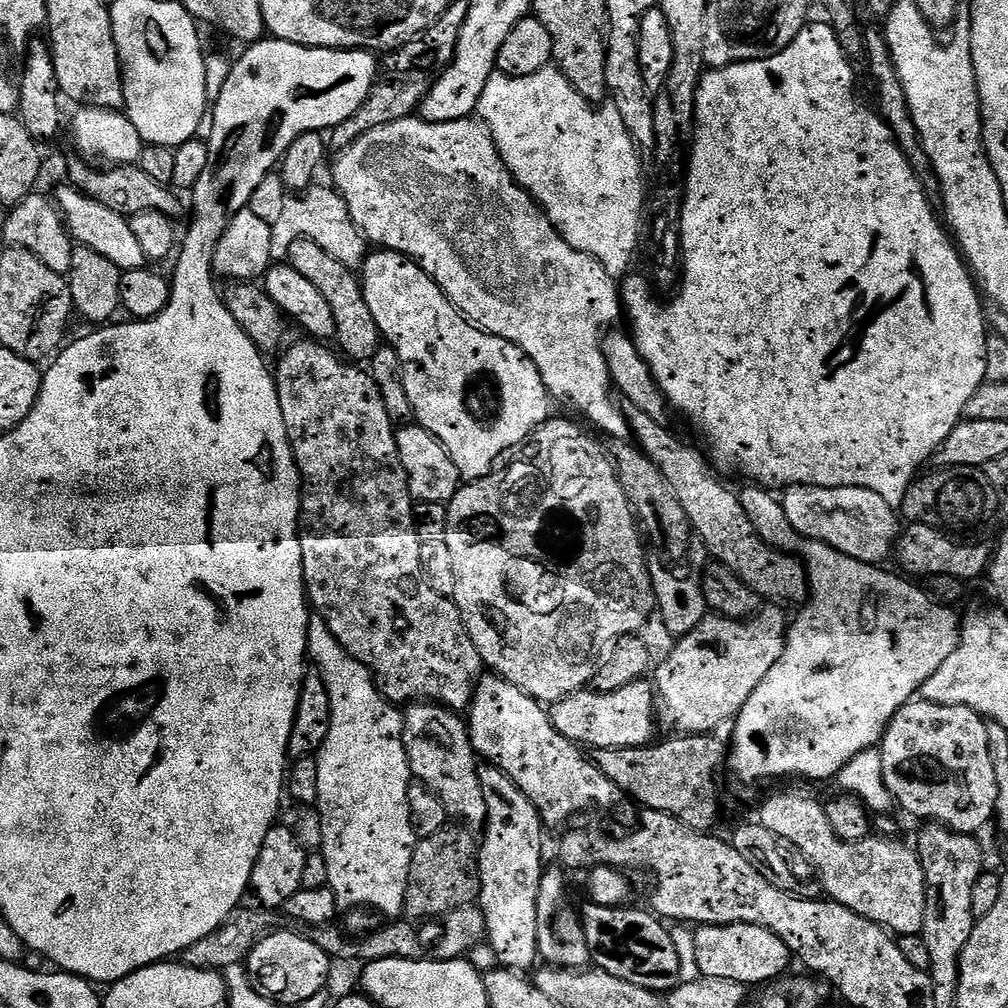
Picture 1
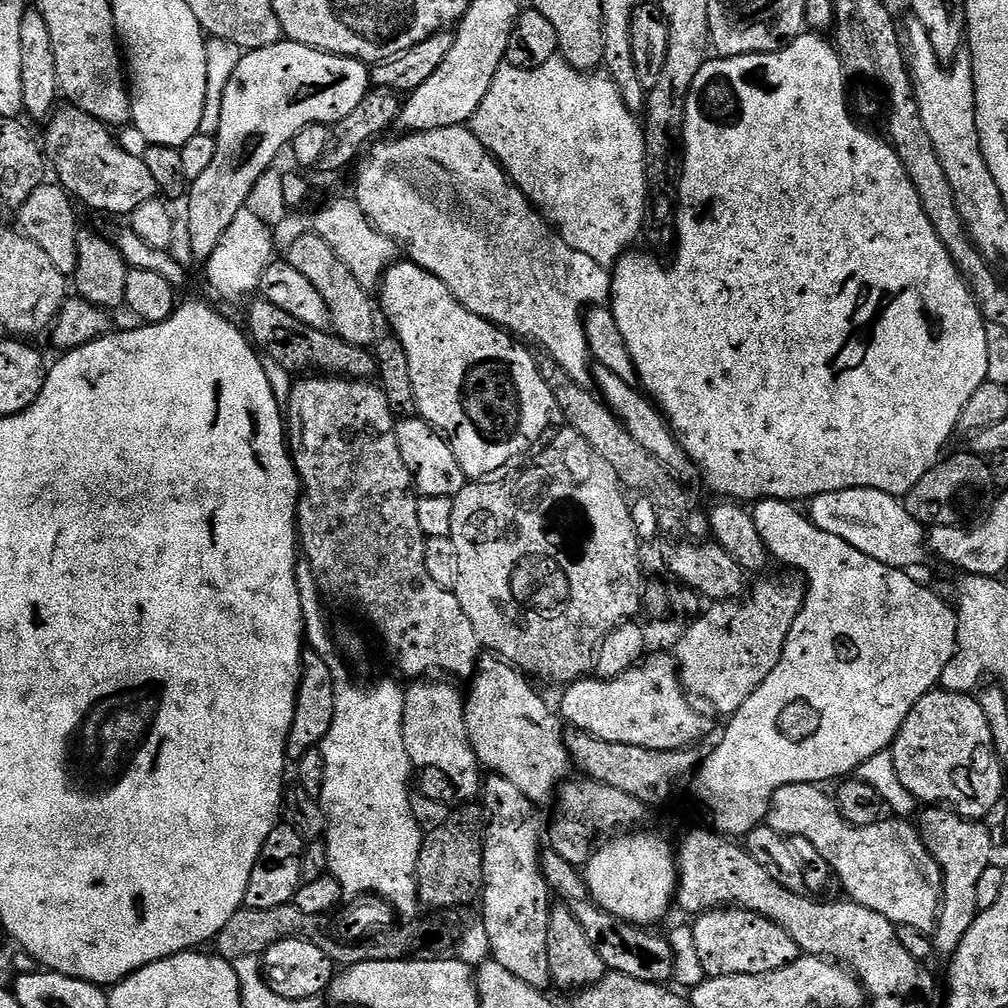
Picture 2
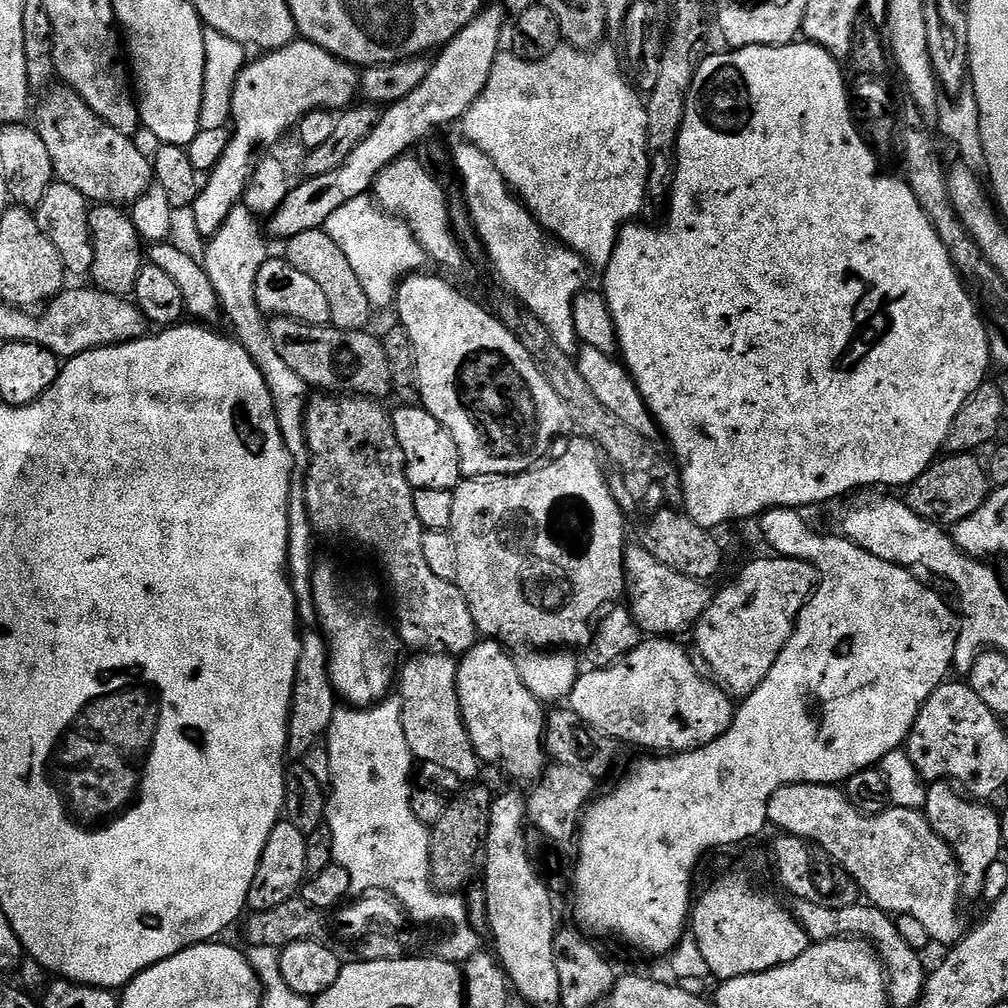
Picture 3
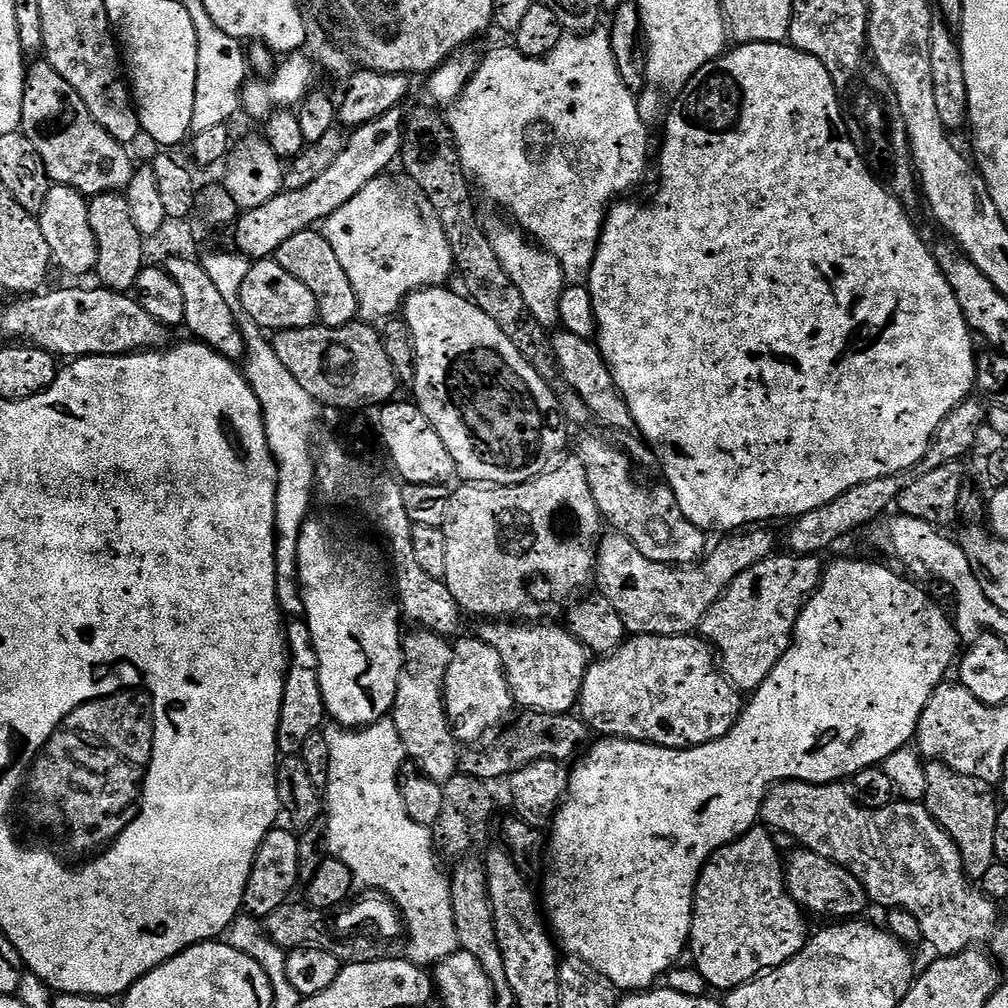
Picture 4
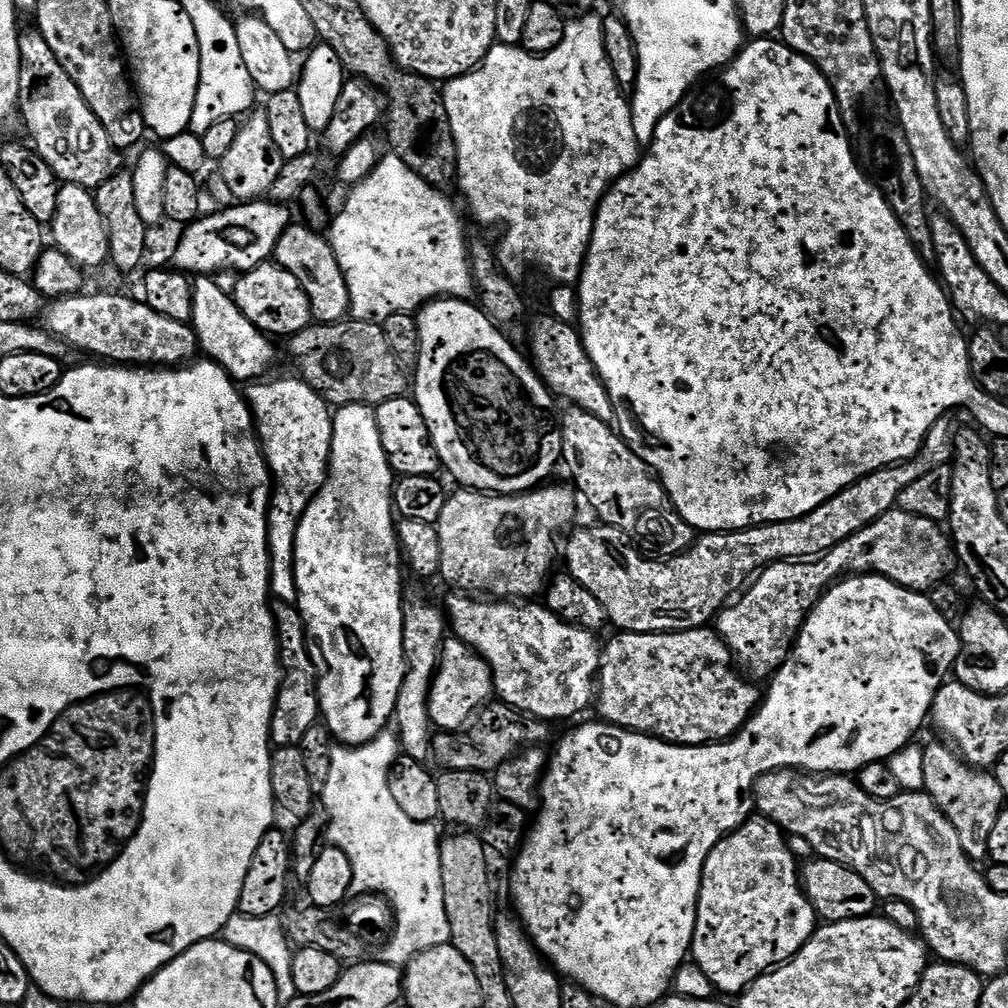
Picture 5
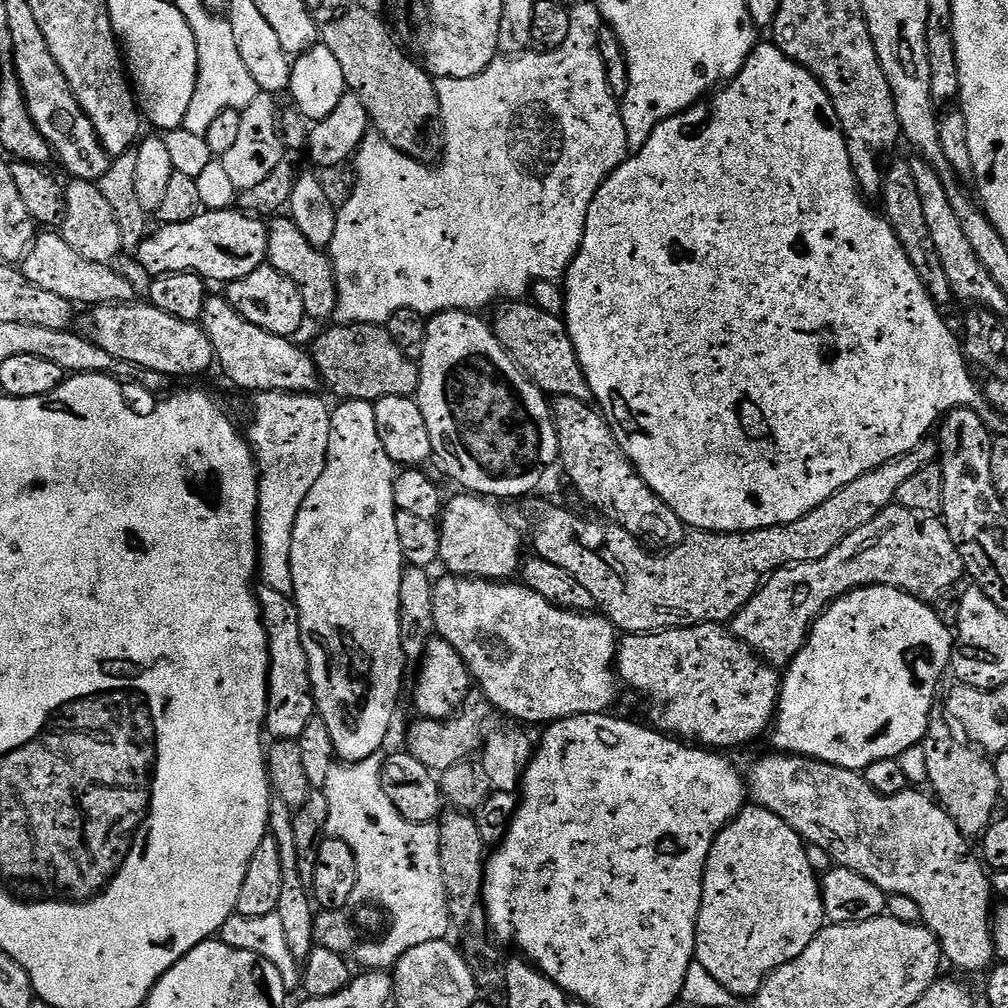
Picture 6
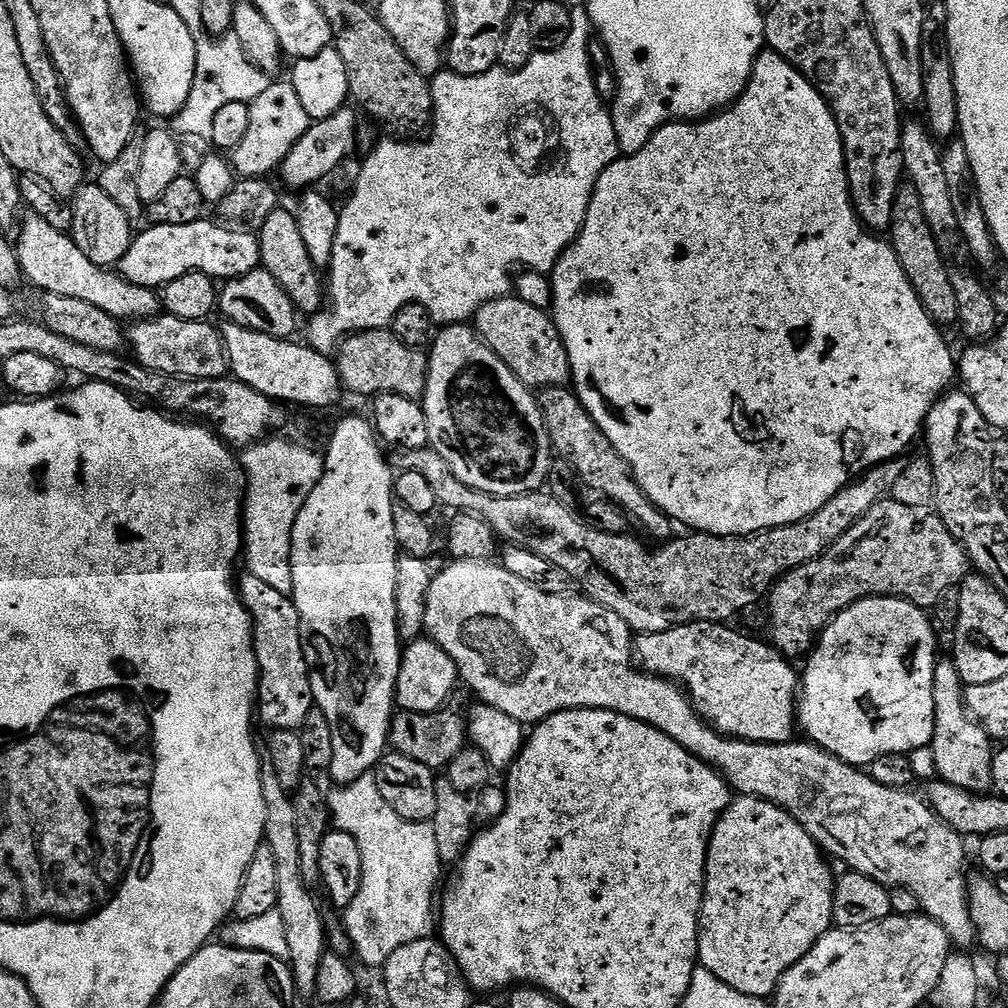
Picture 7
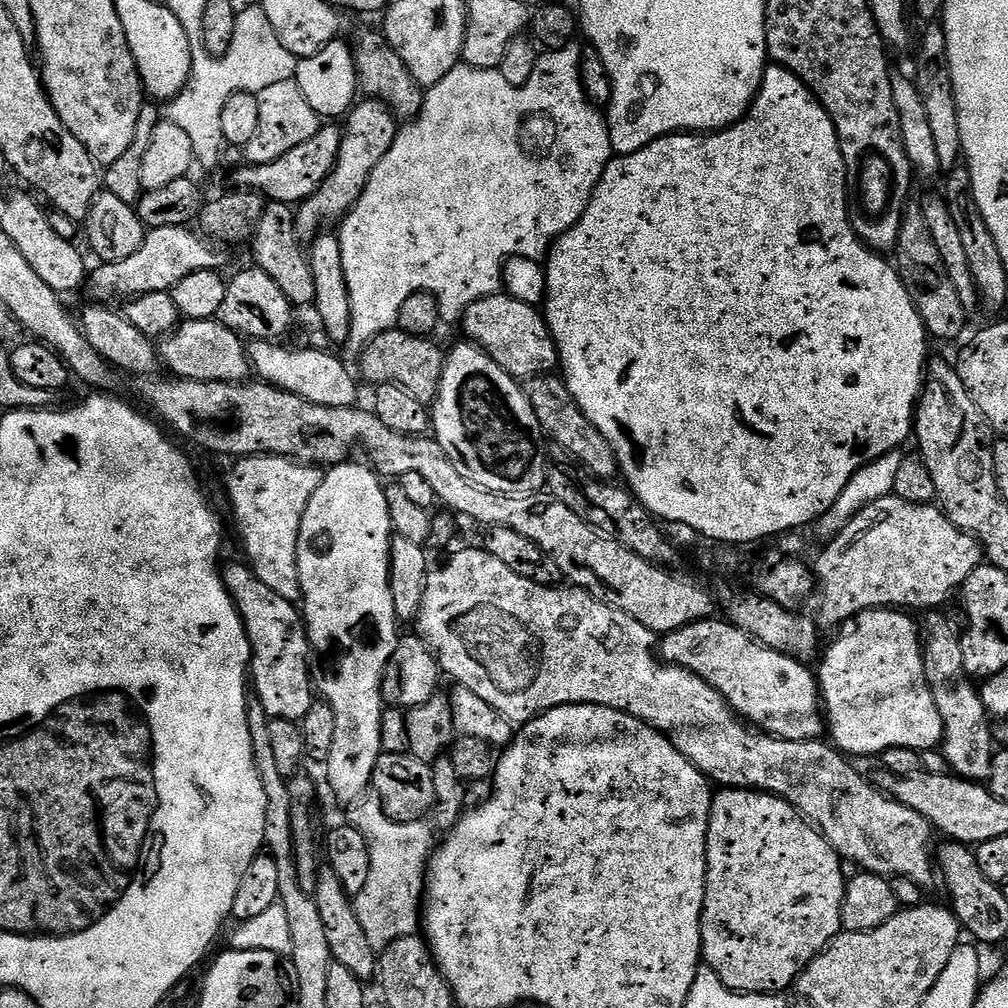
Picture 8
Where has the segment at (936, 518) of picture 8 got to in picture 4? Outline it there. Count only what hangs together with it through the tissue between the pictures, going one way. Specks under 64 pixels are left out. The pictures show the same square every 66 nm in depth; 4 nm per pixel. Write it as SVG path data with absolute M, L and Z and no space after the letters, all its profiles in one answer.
M773 554L767 560L750 566L750 570L738 574L738 578L734 578L734 582L730 582L728 589L716 599L714 606L710 606L698 629L699 635L714 649L724 679L744 694L755 692L768 677L770 670L774 670L776 663L783 658L784 651L792 645L796 619L800 616L801 608L820 587L822 563L819 555L787 555Z

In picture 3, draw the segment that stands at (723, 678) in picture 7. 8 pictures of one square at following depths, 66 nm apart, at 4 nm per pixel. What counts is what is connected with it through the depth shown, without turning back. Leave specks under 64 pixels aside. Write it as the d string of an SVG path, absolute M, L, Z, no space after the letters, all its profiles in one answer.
M644 638L634 650L630 650L630 654L609 668L581 671L572 692L566 697L567 707L593 733L601 732L612 740L633 744L636 748L649 748L652 751L649 753L652 754L692 752L695 748L714 742L719 736L724 736L732 725L733 701L711 679L703 680L700 677L700 672L696 669L697 661L692 661L687 650L676 643L680 642L672 638Z

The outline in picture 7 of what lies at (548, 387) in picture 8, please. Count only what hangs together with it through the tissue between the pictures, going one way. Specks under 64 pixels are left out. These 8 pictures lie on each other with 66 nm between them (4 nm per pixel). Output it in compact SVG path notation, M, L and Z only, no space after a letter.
M568 386L545 388L539 393L538 399L553 453L559 459L560 456L564 459L561 461L580 477L580 481L586 487L616 503L631 517L635 527L637 524L650 539L660 540L659 542L671 541L674 522L662 509L655 508L650 498L640 489L638 482L632 476L630 466L624 461L622 454L618 454L618 450L610 446L610 438L606 438L606 434L598 430L598 422L590 418L586 406L582 406L575 391Z

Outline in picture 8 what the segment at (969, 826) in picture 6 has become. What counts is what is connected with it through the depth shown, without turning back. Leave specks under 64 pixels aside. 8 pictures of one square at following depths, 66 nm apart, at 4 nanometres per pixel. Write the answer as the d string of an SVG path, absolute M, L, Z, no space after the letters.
M932 610L925 616L928 617L922 620L924 673L934 706L938 706L938 714L944 723L944 761L964 780L987 781L994 755L994 724L984 709L973 677L968 675L962 662L961 633L958 628L956 632L957 625L943 611Z

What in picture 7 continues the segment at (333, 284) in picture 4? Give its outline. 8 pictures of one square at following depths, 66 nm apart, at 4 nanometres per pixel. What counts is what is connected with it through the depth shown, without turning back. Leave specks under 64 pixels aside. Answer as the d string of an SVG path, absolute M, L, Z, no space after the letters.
M278 206L270 218L258 229L258 239L260 242L260 263L265 272L274 274L278 286L286 290L292 305L296 307L297 313L312 312L316 314L320 308L326 304L326 280L322 277L321 269L314 266L310 260L309 251L306 250L302 233L299 230L297 213L290 210L287 212L284 206Z

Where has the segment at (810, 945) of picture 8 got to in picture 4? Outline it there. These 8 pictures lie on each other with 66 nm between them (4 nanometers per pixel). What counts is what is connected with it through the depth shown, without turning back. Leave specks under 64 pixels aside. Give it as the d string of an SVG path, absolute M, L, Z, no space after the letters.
M757 826L750 829L746 835L737 836L736 839L729 842L726 846L718 849L712 857L704 863L704 869L700 871L700 877L696 883L696 890L692 898L692 934L690 937L690 956L694 961L696 971L702 974L705 985L709 989L724 988L723 990L731 990L742 986L746 982L755 980L757 976L763 976L765 972L780 968L787 960L792 960L799 954L806 941L809 939L810 931L804 925L806 919L805 913L802 911L799 904L788 895L786 891L786 874L782 869L782 856L780 860L780 852L776 849L776 844L772 841L773 833L767 827Z

